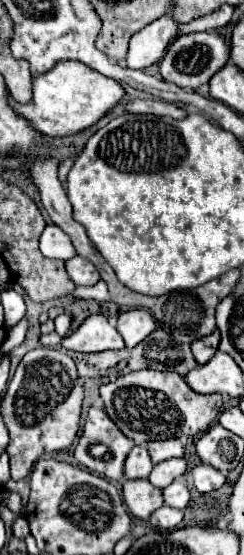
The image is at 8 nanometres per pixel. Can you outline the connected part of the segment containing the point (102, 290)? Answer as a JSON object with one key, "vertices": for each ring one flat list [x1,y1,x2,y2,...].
{"vertices":[[99,280,95,285,90,287,76,287,72,293,74,298,93,299,99,302,109,300,109,291,107,284,103,280]]}

